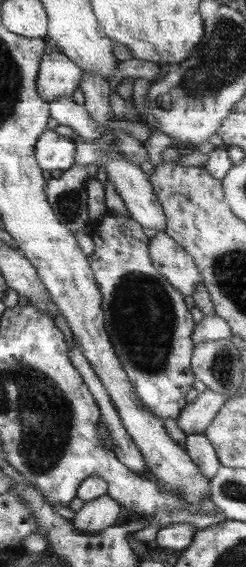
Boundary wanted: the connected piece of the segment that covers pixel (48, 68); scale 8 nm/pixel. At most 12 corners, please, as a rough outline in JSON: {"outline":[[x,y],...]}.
{"outline":[[51,42],[38,78],[49,102],[71,97],[84,70]]}

